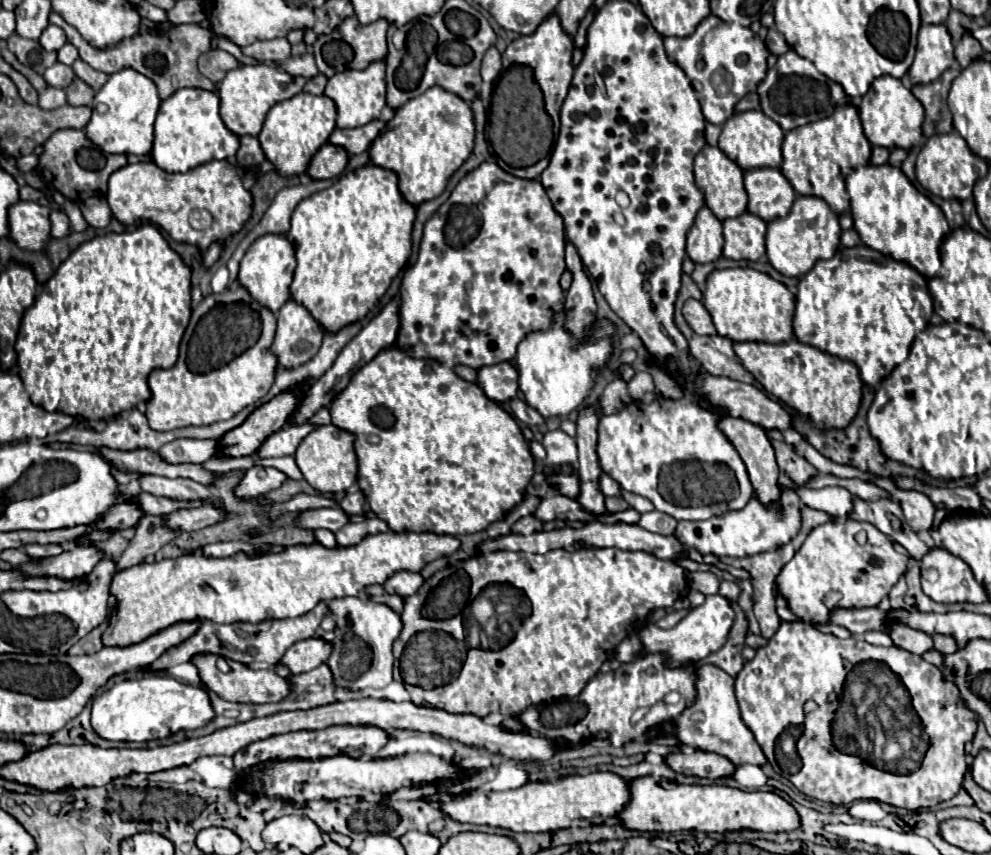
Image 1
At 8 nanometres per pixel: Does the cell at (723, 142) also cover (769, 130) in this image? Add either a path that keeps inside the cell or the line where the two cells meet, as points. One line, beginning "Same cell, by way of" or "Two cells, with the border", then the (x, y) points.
Same cell, by way of (723, 137), (753, 126), (761, 126)

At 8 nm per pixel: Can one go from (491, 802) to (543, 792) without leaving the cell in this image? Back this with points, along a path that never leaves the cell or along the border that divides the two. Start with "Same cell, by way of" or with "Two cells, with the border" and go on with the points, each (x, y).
Same cell, by way of (520, 798), (532, 806)

